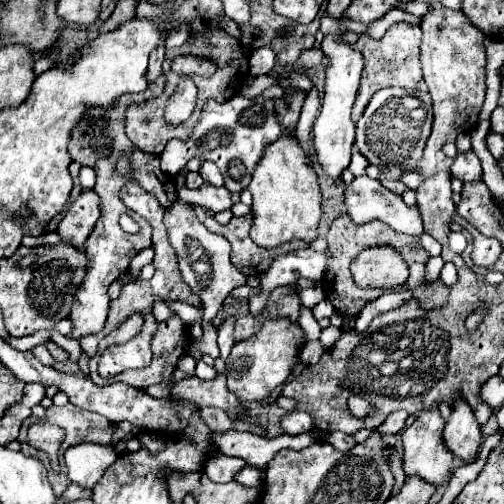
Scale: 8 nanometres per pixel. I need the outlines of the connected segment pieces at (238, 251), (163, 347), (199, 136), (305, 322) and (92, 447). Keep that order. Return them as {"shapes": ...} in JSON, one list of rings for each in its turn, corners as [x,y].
{"shapes":[[[[252,214],[242,216],[242,218],[232,218],[226,226],[218,228],[218,234],[224,236],[231,244],[231,262],[247,276],[260,276],[264,274],[264,270],[268,270],[268,266],[272,264],[272,258],[276,254],[286,254],[292,250],[300,250],[306,248],[308,244],[300,242],[300,240],[292,240],[288,244],[282,244],[274,250],[264,250],[260,246],[256,246],[252,242],[252,238],[248,236],[250,232],[250,224],[252,224]]],[[[174,314],[166,322],[158,324],[156,334],[152,336],[152,364],[146,368],[136,368],[136,370],[124,370],[112,378],[100,378],[96,374],[96,360],[90,360],[90,378],[92,382],[104,386],[112,382],[124,382],[134,388],[146,390],[152,384],[166,382],[166,385],[172,387],[173,373],[176,368],[176,362],[180,358],[180,334],[188,340],[188,328],[182,324],[182,320]]],[[[234,96],[228,102],[206,102],[200,122],[196,124],[192,136],[186,142],[168,142],[164,152],[160,154],[162,162],[160,168],[166,176],[176,176],[180,168],[186,166],[190,158],[202,158],[212,160],[222,176],[224,186],[230,192],[242,192],[248,188],[248,182],[252,178],[252,170],[256,168],[258,160],[264,154],[264,148],[272,142],[276,142],[280,136],[284,136],[286,130],[278,122],[278,114],[274,110],[274,100],[266,100],[262,96],[258,98],[240,98]]],[[[302,306],[298,323],[305,333],[306,341],[319,339],[322,330],[310,309]]],[[[78,444],[64,452],[70,482],[82,486],[84,490],[92,490],[94,484],[102,478],[104,470],[116,462],[116,458],[118,454],[112,446],[100,444]]]]}

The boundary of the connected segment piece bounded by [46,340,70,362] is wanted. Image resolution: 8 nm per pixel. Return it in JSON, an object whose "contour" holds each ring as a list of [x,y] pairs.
{"contour":[[[52,340],[46,342],[46,348],[48,348],[48,352],[54,356],[56,362],[66,362],[66,360],[70,360],[70,354],[68,354],[64,348],[60,348],[58,344],[54,344]]]}

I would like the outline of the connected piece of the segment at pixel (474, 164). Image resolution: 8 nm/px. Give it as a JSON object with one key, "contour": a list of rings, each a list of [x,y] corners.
{"contour":[[[468,150],[468,152],[458,152],[452,164],[452,178],[458,178],[462,182],[474,182],[482,180],[482,168],[478,156]]]}

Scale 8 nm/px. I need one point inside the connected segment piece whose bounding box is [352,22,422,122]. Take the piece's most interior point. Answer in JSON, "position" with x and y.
{"position":[394,60]}

